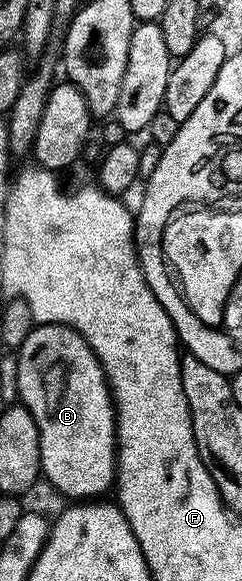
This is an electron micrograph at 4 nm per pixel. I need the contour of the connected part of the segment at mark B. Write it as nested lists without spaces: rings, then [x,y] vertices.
[[[37,324],[33,331],[23,340],[23,344],[16,351],[17,372],[19,374],[19,402],[26,406],[39,428],[39,448],[41,449],[41,473],[44,481],[49,481],[61,494],[66,494],[69,500],[97,500],[114,489],[117,472],[117,412],[114,395],[109,392],[109,381],[105,378],[105,369],[99,364],[95,352],[89,347],[89,342],[77,330],[70,326],[56,324]]]

